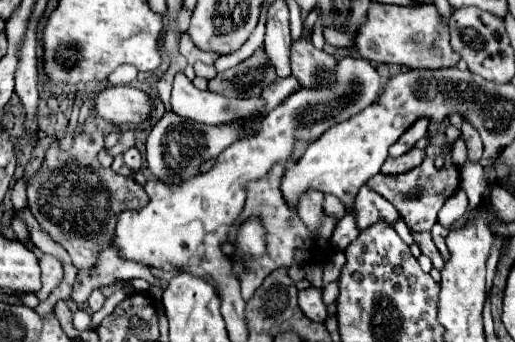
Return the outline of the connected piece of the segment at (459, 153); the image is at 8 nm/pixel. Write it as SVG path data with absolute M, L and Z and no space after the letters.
M458 139L452 149L452 161L454 161L454 165L462 167L466 163L466 159L468 159L468 147L466 147L464 139Z

